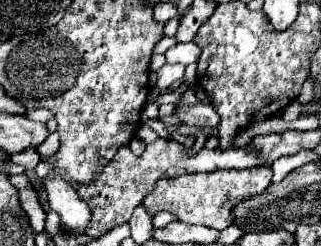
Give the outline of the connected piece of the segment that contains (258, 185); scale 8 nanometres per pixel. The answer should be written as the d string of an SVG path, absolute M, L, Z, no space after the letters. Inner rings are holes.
M256 166L246 170L214 170L204 174L160 178L154 190L144 198L144 206L152 214L156 214L158 210L166 210L184 224L200 224L200 226L224 230L234 220L232 210L236 208L236 204L262 194L270 186L270 178L272 178L270 166Z

